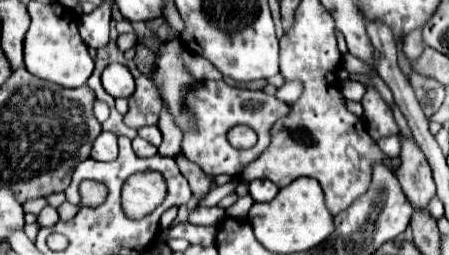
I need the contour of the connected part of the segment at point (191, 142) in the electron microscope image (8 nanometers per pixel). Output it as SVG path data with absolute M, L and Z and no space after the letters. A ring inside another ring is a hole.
M225 81L195 83L187 97L187 103L189 103L189 113L197 119L197 129L183 137L183 151L185 151L187 159L197 163L207 175L221 175L221 173L227 173L231 177L239 175L271 143L273 123L289 113L289 105L285 101L281 101L273 95L267 95L265 91L249 91L249 89L229 87ZM237 123L249 125L259 135L259 141L253 149L239 151L229 145L225 135Z

